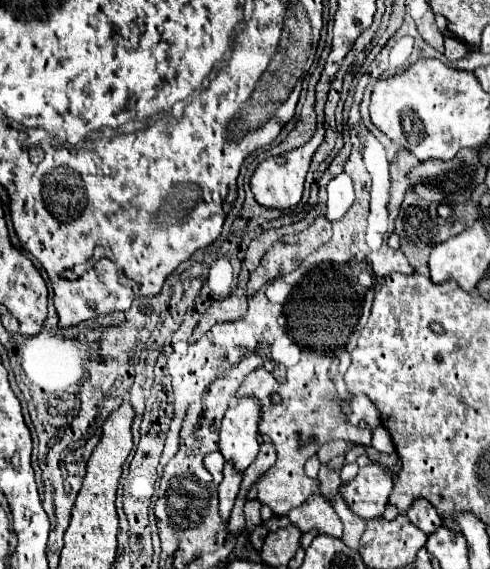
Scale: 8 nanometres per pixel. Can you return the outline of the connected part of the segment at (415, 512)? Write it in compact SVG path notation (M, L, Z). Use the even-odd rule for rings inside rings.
M418 499L418 501L410 507L408 517L410 517L410 521L412 521L416 527L420 527L426 535L434 533L434 531L438 529L438 525L442 523L440 517L438 517L438 513L436 513L436 509L434 509L426 499Z

